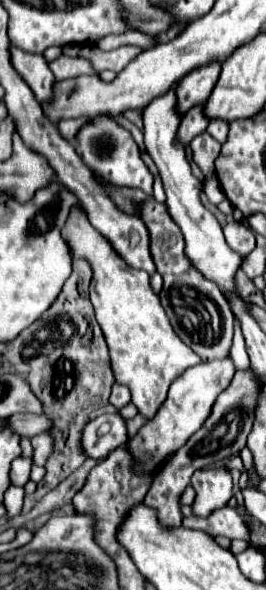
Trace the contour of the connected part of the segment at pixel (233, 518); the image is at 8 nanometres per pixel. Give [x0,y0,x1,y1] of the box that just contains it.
[182,507,250,541]

